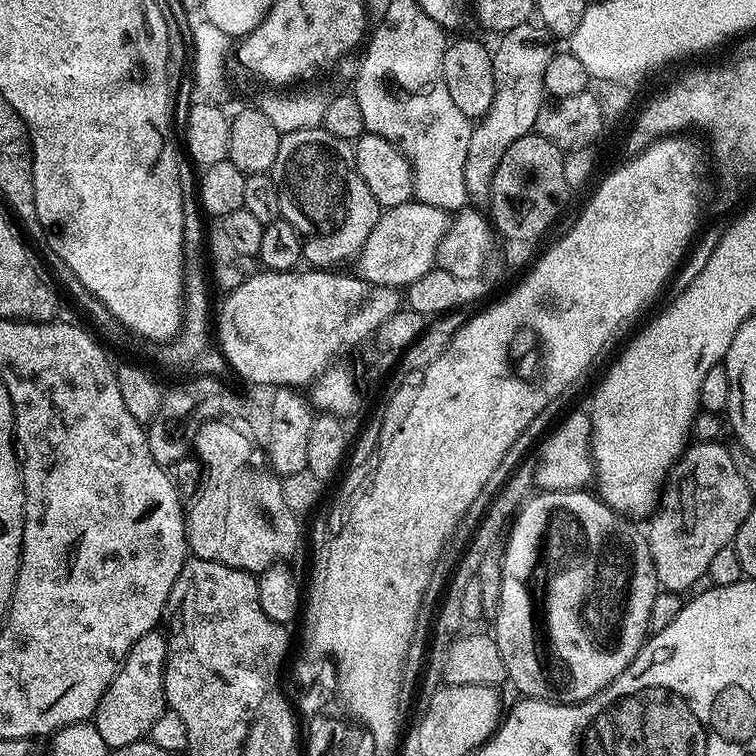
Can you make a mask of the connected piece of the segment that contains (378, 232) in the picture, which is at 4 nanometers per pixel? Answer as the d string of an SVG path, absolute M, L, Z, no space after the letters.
M415 198L402 206L383 209L374 230L370 230L370 238L366 238L355 257L355 271L370 283L395 290L407 289L410 282L422 278L422 274L434 267L438 242L448 229L449 219L447 211L424 205Z

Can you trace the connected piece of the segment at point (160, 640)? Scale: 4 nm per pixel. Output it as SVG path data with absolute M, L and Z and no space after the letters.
M153 630L142 634L134 646L130 646L128 657L124 659L116 677L110 682L106 694L96 707L94 723L98 734L102 734L102 742L108 749L130 746L134 742L145 739L149 730L158 722L158 718L166 711L164 702L164 663L168 653L168 643L159 631Z

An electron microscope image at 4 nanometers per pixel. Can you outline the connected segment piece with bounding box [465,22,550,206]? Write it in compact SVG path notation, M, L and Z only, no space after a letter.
M529 22L522 26L514 26L514 30L503 33L500 40L491 49L492 65L494 66L494 100L490 102L490 108L478 123L473 127L470 134L470 146L466 149L465 186L468 191L468 199L473 205L484 206L489 203L492 194L492 179L498 170L498 162L502 162L502 154L510 150L518 138L529 135L535 129L536 119L540 109L546 103L544 79L546 78L546 66L550 59L548 52L549 37L543 27Z

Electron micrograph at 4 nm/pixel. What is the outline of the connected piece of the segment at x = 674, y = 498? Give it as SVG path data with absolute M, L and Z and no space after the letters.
M696 442L685 447L680 459L668 473L658 501L659 511L651 517L652 525L646 528L656 579L661 589L684 594L692 589L698 578L707 576L714 554L735 541L746 514L750 514L754 507L754 493L750 486L746 486L746 478L742 478L740 468L736 465L736 456L728 453L722 445L720 442Z

